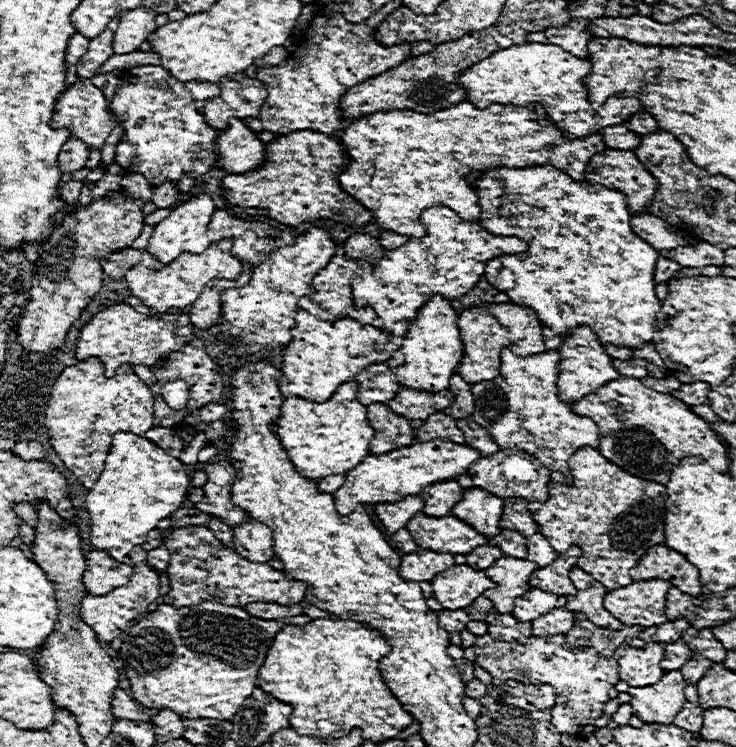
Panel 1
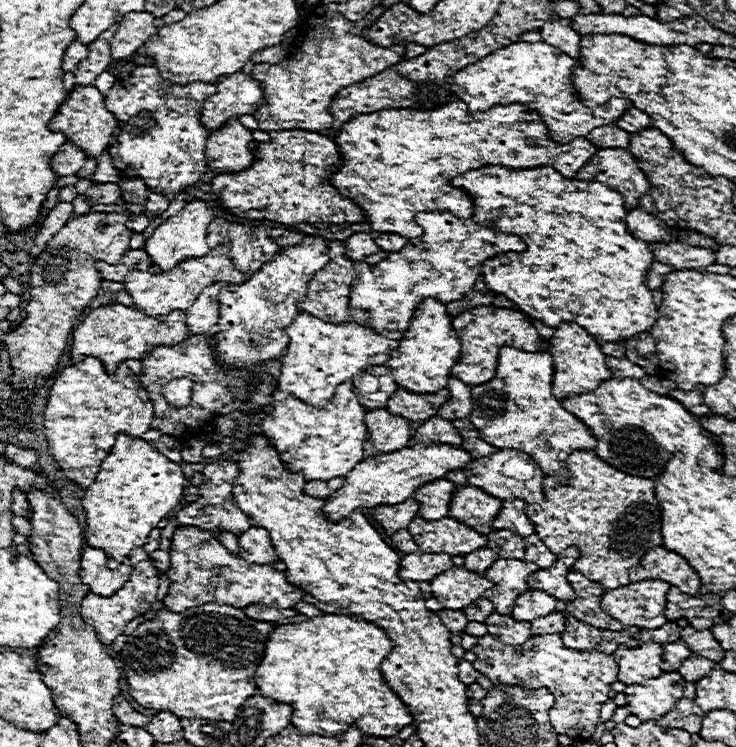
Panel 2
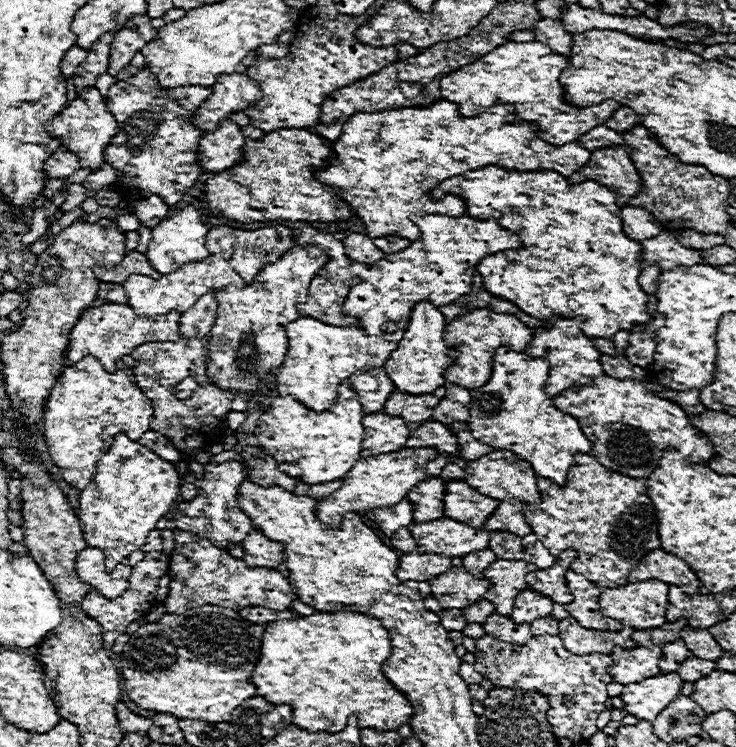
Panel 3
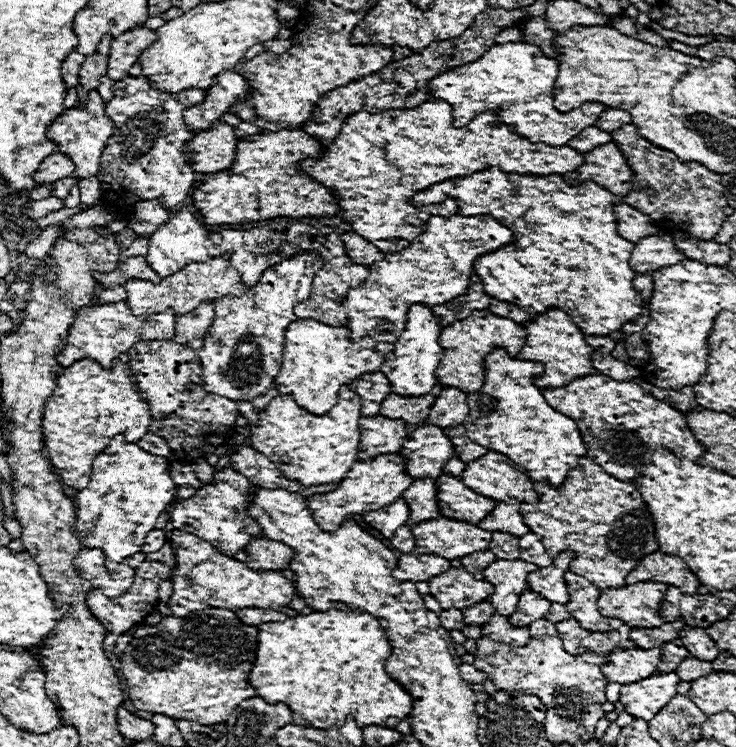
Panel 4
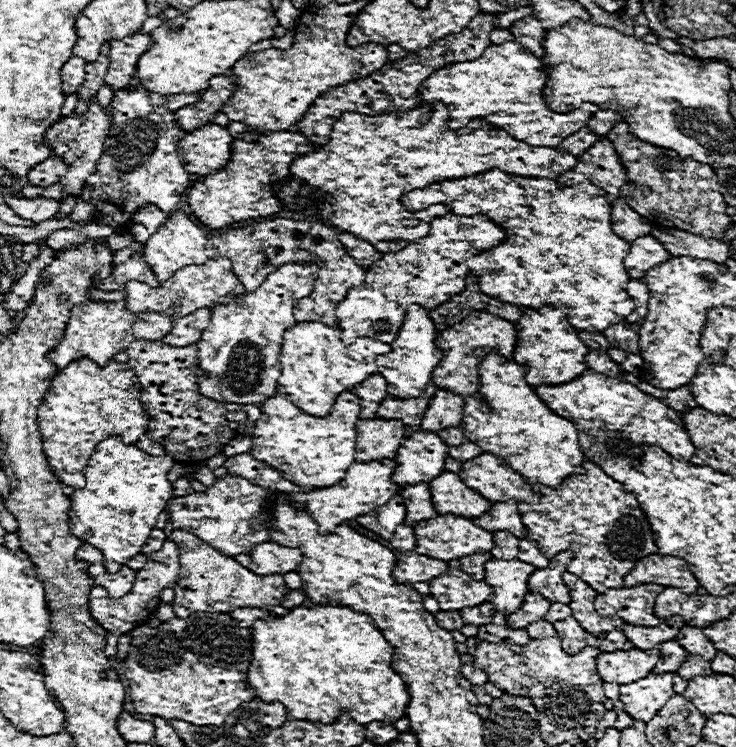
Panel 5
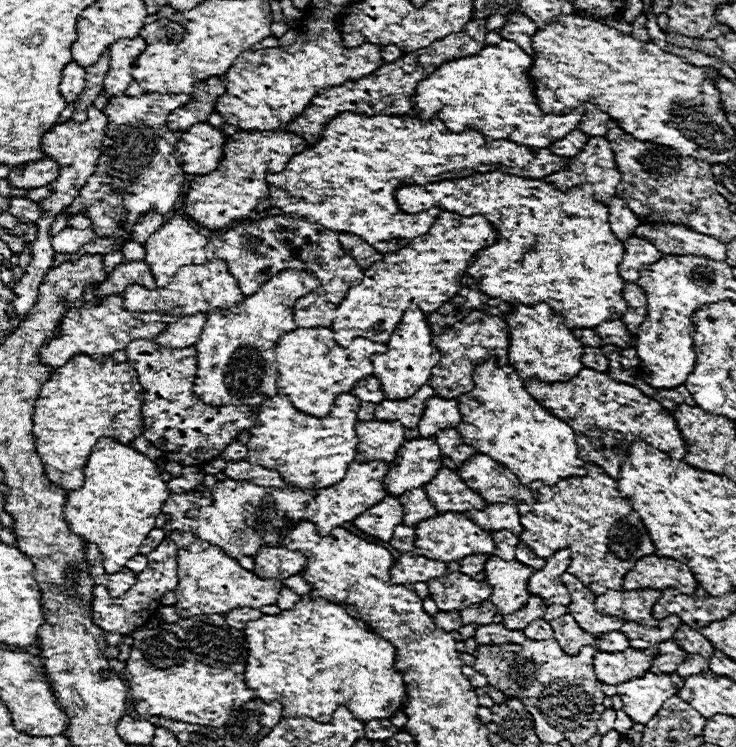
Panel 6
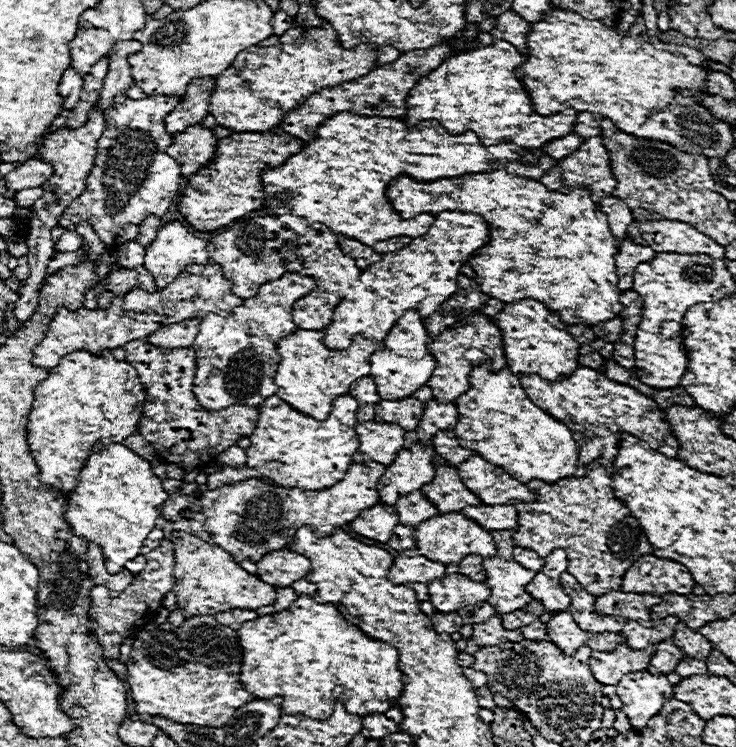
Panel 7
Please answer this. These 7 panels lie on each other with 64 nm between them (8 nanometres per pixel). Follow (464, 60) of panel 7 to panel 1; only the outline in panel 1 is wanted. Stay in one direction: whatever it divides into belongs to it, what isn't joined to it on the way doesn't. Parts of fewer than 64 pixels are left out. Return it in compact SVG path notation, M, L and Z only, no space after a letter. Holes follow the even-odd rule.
M528 42L490 54L476 66L468 68L460 76L460 84L468 90L468 100L480 108L490 104L528 106L538 102L544 106L544 110L548 110L552 122L560 124L560 130L564 130L574 140L576 136L586 136L612 124L624 124L630 116L642 110L642 104L636 98L608 98L600 108L592 108L588 100L588 88L582 82L590 70L590 60L576 58L560 46Z

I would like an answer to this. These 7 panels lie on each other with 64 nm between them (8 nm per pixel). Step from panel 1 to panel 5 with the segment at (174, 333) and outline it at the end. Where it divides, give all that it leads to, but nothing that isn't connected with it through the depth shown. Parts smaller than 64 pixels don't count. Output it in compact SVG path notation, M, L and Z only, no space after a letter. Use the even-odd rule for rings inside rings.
M120 300L120 302L90 302L90 304L72 308L70 322L64 330L64 338L58 344L58 348L48 352L48 358L58 368L66 368L70 362L78 360L78 358L90 358L98 366L106 366L118 352L124 352L130 346L130 342L150 340L150 338L162 340L166 334L170 334L170 330L172 330L170 316L164 316L158 312L132 314L126 310L124 300Z

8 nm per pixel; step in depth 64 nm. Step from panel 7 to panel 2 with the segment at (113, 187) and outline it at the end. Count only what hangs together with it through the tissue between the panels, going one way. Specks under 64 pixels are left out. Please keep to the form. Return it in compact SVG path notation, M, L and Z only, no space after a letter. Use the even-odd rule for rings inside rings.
M138 66L134 72L112 86L112 90L106 94L108 98L108 110L116 116L120 122L120 136L110 146L110 156L114 168L120 172L122 178L142 178L150 192L162 192L168 196L168 200L174 200L174 196L184 188L192 186L200 180L202 174L206 174L210 168L206 164L206 140L210 136L210 130L202 126L202 104L208 96L216 94L216 84L204 84L204 82L190 82L186 86L178 86L170 80L164 80L162 74L154 66Z

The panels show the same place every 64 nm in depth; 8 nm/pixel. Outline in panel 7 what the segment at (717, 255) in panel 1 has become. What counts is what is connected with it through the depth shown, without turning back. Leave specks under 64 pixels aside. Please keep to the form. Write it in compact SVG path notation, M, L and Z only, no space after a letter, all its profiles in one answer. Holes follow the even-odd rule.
M632 240L620 242L620 258L616 258L616 272L620 274L620 290L630 290L634 282L634 268L640 262L650 262L656 252L650 246L634 244Z

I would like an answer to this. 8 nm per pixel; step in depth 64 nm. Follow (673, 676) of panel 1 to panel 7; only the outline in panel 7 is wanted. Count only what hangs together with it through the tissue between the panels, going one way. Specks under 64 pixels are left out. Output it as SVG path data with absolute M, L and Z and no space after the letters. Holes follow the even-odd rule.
M650 672L628 674L616 686L616 694L622 700L622 712L630 718L632 728L640 730L652 716L660 712L664 702L674 696L674 686L666 674L654 676Z

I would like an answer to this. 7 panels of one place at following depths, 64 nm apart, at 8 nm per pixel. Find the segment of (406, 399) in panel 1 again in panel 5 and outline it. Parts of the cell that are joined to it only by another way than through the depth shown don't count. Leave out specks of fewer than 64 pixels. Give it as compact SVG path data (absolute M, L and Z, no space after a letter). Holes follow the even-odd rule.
M432 384L420 398L392 398L388 396L386 400L380 402L378 416L386 420L402 420L406 426L418 426L426 414L430 398L436 394L436 386Z

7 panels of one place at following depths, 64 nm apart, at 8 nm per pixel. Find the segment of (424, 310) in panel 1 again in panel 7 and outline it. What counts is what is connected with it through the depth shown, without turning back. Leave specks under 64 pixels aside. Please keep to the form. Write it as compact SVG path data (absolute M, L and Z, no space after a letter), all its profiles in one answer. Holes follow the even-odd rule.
M416 310L404 312L396 326L388 332L388 338L384 338L384 350L374 352L370 362L372 362L372 378L376 382L376 390L382 400L400 400L412 396L420 386L428 382L432 376L432 370L436 366L434 356L428 352L430 336L422 324L422 318L416 314Z

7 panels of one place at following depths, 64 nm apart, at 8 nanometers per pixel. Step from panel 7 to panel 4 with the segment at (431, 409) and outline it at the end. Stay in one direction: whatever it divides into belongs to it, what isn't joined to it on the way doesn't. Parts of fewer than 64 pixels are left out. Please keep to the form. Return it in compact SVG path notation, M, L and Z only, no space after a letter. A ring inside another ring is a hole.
M444 386L442 394L436 398L436 404L430 410L430 416L426 424L436 424L436 426L458 426L466 420L468 416L468 402L466 394L454 386Z

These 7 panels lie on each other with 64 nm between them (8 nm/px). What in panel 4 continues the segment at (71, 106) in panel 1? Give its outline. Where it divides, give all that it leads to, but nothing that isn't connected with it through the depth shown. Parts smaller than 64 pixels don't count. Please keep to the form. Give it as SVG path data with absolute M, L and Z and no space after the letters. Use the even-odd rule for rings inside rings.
M96 90L88 92L88 98L84 104L78 104L74 108L68 108L60 114L60 118L56 118L50 126L48 126L48 138L52 142L56 142L58 152L66 154L72 158L72 162L76 164L76 178L88 178L100 172L100 156L102 150L108 142L108 138L114 134L114 122L108 118L108 114L104 112L104 102L100 98L100 94Z

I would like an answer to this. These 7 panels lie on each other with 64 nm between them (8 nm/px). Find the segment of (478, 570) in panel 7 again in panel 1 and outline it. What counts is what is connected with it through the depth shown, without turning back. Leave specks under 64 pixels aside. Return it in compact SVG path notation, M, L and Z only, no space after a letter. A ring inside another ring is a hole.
M484 544L484 546L476 546L476 550L466 554L466 564L472 566L474 570L486 570L488 566L492 566L492 562L496 562L496 558L502 558L502 550Z

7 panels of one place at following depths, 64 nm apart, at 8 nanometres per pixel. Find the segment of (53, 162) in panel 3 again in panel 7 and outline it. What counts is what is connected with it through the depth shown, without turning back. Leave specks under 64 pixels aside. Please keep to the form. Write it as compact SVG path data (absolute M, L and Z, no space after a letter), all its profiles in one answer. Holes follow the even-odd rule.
M28 160L6 174L6 188L8 190L26 190L26 188L38 188L42 186L50 176L54 174L54 168L44 160Z

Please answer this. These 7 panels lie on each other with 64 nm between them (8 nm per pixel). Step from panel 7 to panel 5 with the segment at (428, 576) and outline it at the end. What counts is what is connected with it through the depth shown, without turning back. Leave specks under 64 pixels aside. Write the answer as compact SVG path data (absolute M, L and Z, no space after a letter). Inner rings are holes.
M404 552L396 568L392 570L392 578L396 578L396 582L414 584L414 582L430 582L432 578L446 572L448 572L448 562L444 560L414 554L414 552Z

